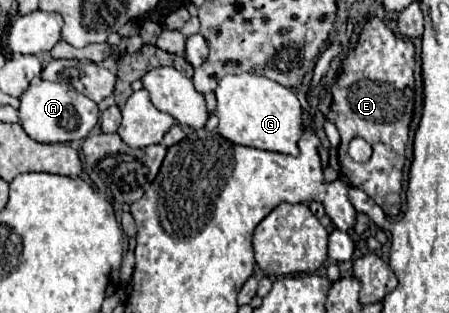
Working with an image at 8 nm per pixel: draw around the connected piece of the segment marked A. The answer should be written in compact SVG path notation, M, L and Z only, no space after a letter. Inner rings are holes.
M45 79L31 81L29 89L19 97L19 125L23 131L39 143L55 145L55 143L69 143L85 139L91 129L97 125L99 109L97 105L77 89L71 89L71 85L53 83Z

